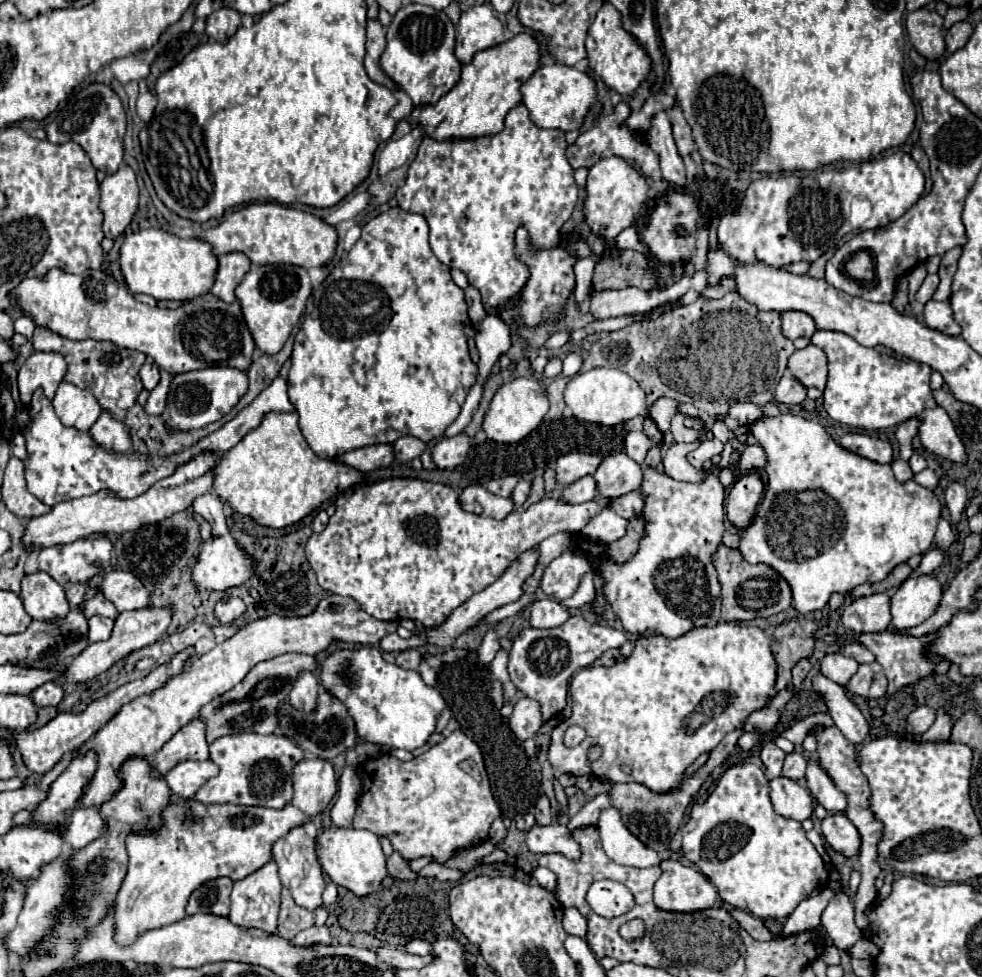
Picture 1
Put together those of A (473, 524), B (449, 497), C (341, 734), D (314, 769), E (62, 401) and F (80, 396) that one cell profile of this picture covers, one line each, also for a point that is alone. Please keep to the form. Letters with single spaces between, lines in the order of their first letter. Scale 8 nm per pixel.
A B
C
D
E F

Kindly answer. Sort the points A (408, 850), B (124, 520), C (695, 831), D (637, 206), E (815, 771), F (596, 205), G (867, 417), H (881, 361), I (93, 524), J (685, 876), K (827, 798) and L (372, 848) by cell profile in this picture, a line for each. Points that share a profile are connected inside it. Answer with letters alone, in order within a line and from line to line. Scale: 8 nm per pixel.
A
B I
C
D F
E K
G H
J
L

